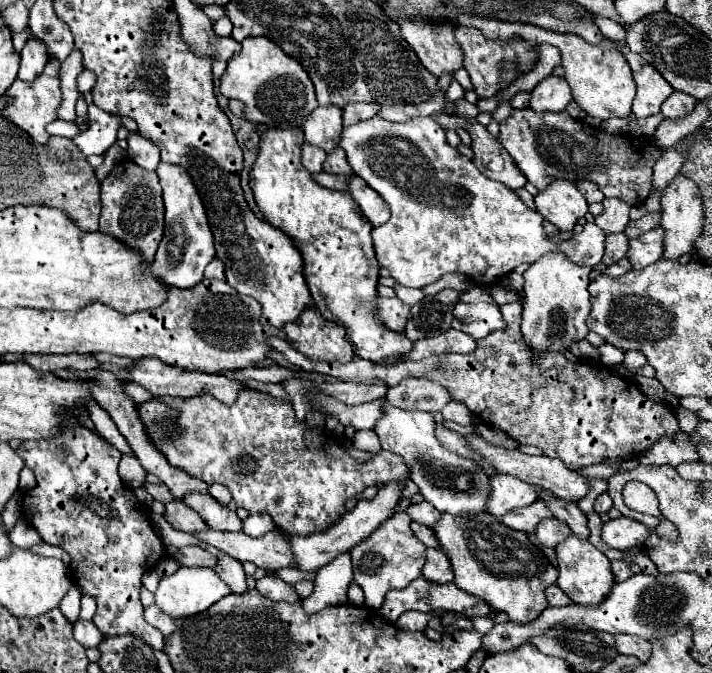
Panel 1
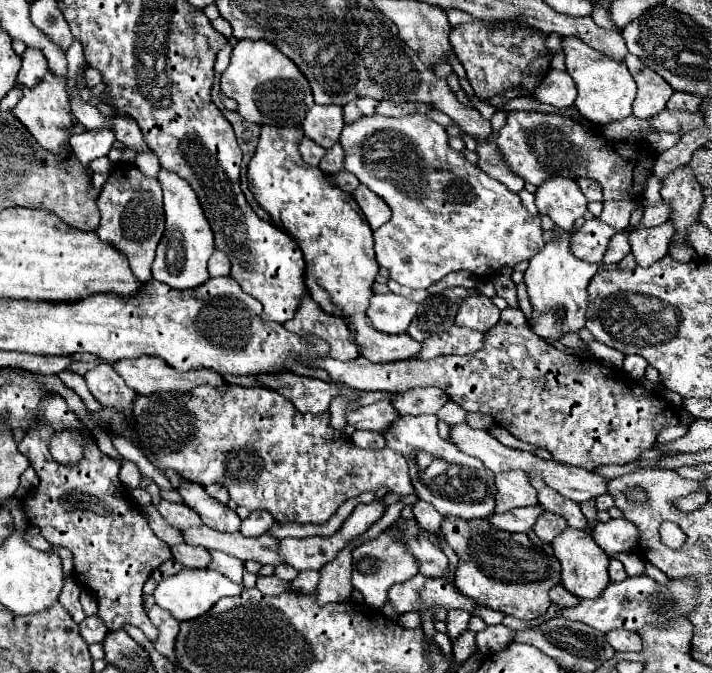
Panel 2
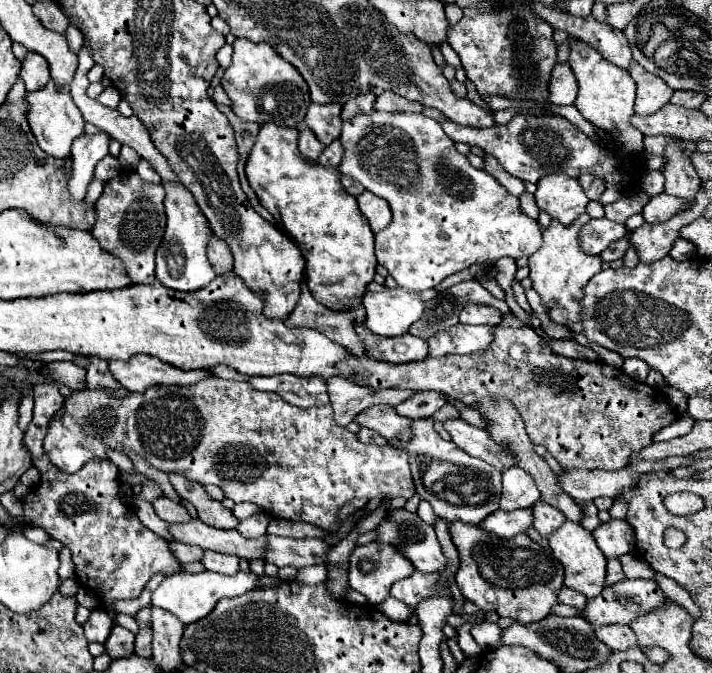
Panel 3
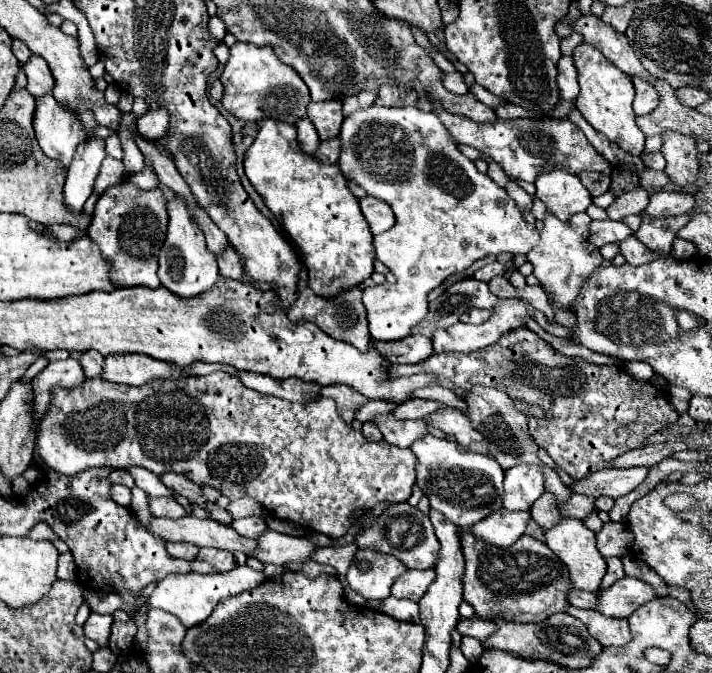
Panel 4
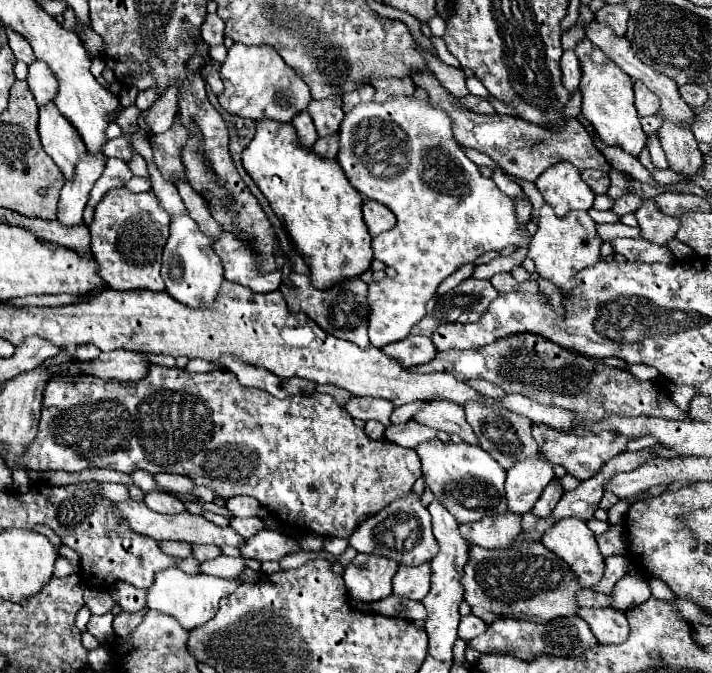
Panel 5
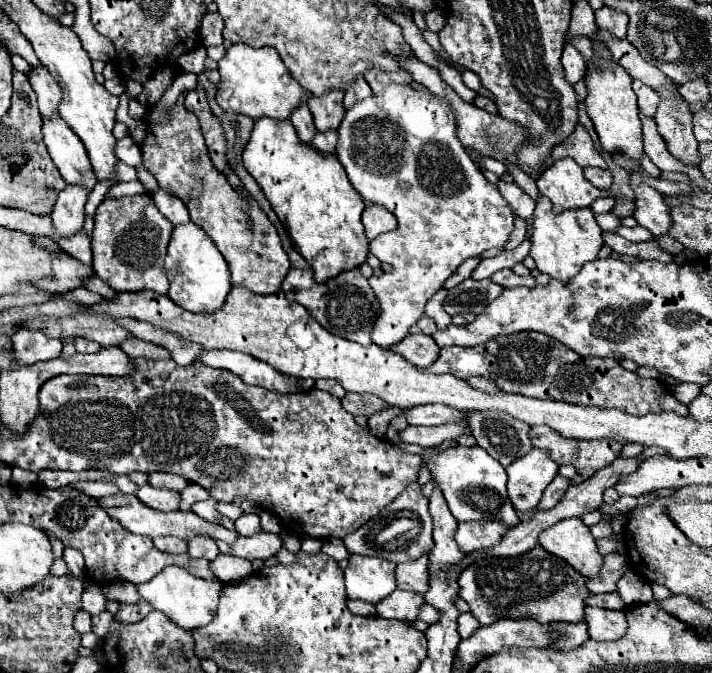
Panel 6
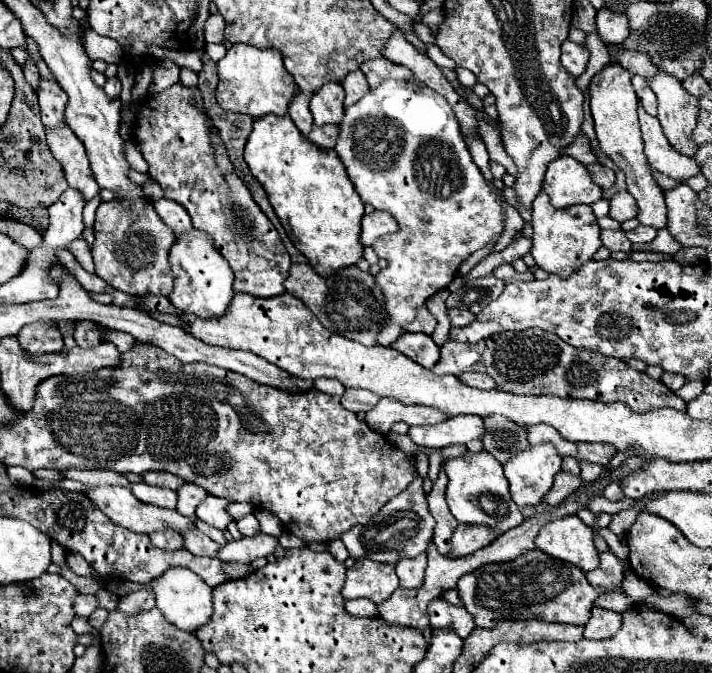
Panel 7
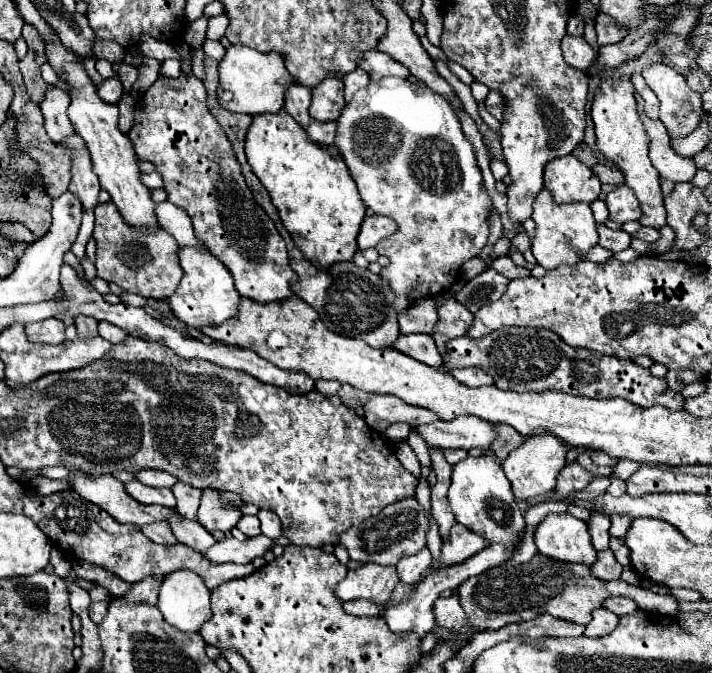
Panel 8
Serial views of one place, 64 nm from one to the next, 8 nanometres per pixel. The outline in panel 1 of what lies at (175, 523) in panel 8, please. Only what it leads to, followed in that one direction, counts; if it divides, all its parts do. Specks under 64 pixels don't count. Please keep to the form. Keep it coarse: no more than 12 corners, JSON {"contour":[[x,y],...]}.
{"contour":[[218,556],[214,570],[234,594],[248,590],[244,570],[232,556]]}

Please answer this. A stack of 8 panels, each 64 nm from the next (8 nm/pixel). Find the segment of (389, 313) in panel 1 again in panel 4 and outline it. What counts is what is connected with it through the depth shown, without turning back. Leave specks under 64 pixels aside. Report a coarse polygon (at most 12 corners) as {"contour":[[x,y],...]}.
{"contour":[[434,112],[344,118],[342,174],[384,200],[396,284],[364,290],[402,340],[474,260],[538,230]]}

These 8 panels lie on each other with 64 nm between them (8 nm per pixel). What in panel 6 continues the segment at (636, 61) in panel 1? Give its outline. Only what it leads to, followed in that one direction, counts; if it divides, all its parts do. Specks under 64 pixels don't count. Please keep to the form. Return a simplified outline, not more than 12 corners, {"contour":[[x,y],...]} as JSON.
{"contour":[[634,80],[638,108],[644,116],[654,116],[658,94],[650,86]]}

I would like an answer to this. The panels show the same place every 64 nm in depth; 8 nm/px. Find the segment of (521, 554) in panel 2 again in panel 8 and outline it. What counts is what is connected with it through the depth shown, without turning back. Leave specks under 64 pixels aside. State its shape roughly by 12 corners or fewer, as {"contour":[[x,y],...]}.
{"contour":[[536,554],[460,584],[476,630],[552,614],[588,624],[606,598],[676,616],[674,596]]}

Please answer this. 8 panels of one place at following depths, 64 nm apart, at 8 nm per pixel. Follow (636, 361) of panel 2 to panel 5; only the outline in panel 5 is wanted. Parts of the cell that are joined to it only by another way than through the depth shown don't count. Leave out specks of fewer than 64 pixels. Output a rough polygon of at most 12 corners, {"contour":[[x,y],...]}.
{"contour":[[646,364],[630,366],[630,372],[638,380],[658,378],[658,370]]}

